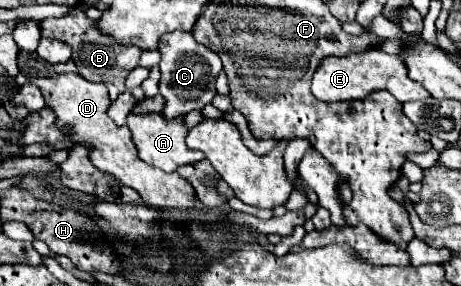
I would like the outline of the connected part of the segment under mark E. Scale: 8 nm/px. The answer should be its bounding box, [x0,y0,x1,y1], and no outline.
[312,49,430,103]

